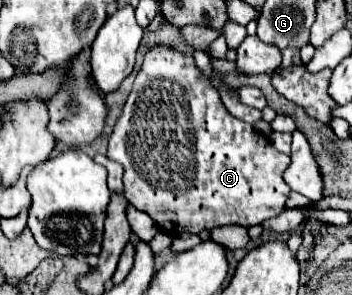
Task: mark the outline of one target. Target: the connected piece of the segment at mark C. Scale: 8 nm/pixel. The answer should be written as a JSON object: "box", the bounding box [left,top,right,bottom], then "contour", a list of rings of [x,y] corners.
{"box":[107,45,291,235],"contour":[[[165,45],[147,51],[123,113],[109,137],[107,157],[125,169],[123,185],[127,201],[145,211],[167,235],[201,233],[203,229],[221,225],[259,225],[279,215],[291,193],[283,181],[291,159],[275,151],[265,133],[233,117],[223,107],[217,89],[203,77],[193,55]]]}

